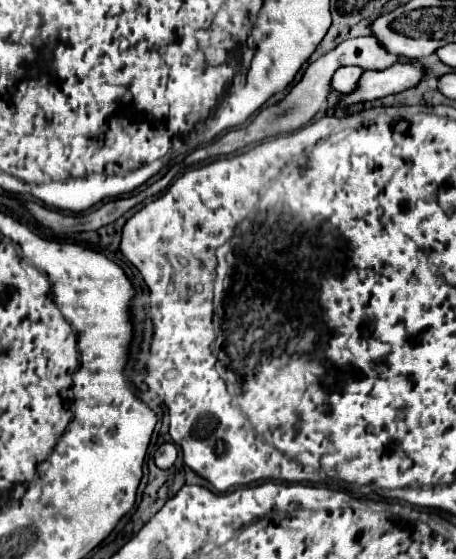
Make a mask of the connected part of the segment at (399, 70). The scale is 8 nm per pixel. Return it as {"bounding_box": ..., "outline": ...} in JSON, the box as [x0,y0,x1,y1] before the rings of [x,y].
{"bounding_box":[338,63,422,107],"outline":[[[394,63],[384,71],[364,71],[354,93],[342,95],[338,107],[350,107],[360,101],[374,101],[414,87],[422,79],[422,63]]]}

